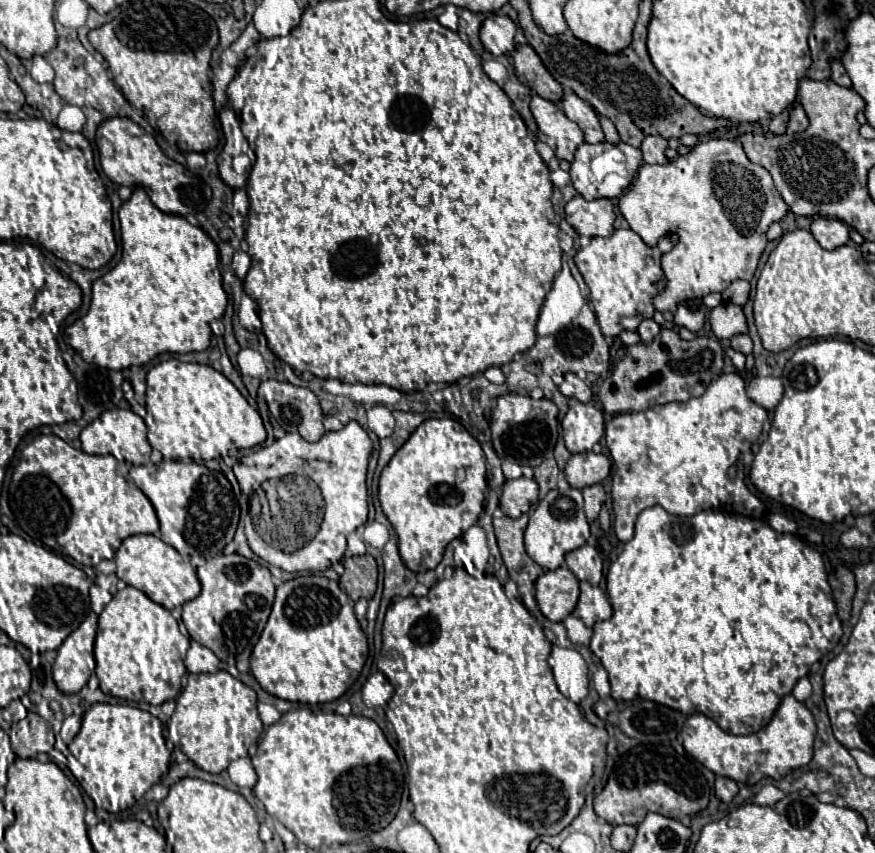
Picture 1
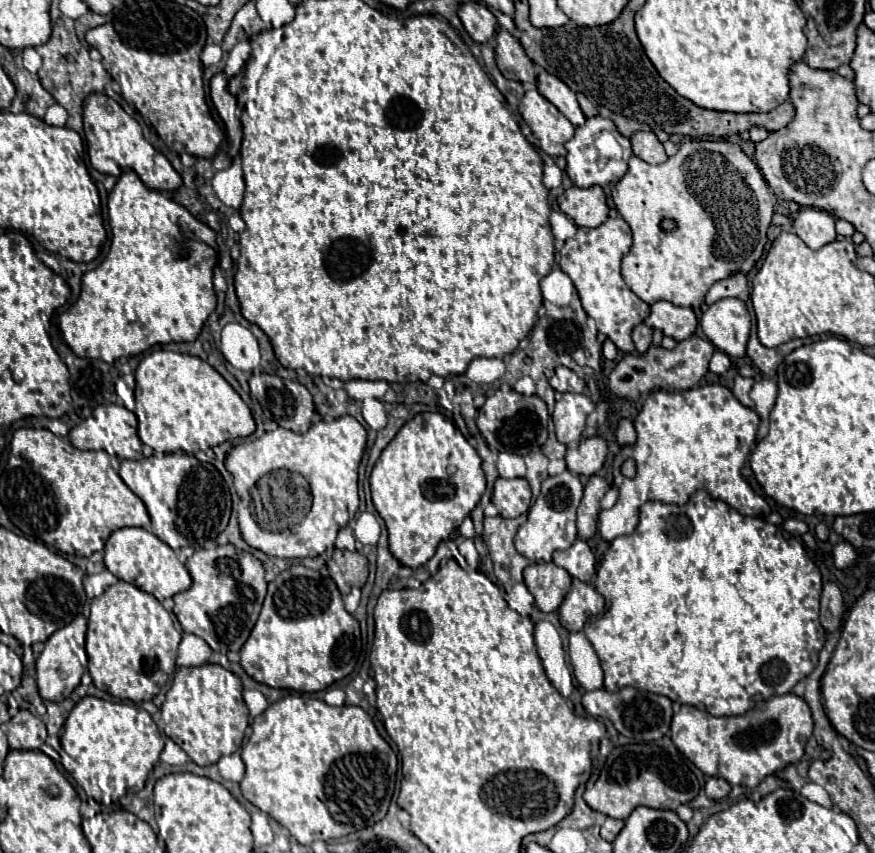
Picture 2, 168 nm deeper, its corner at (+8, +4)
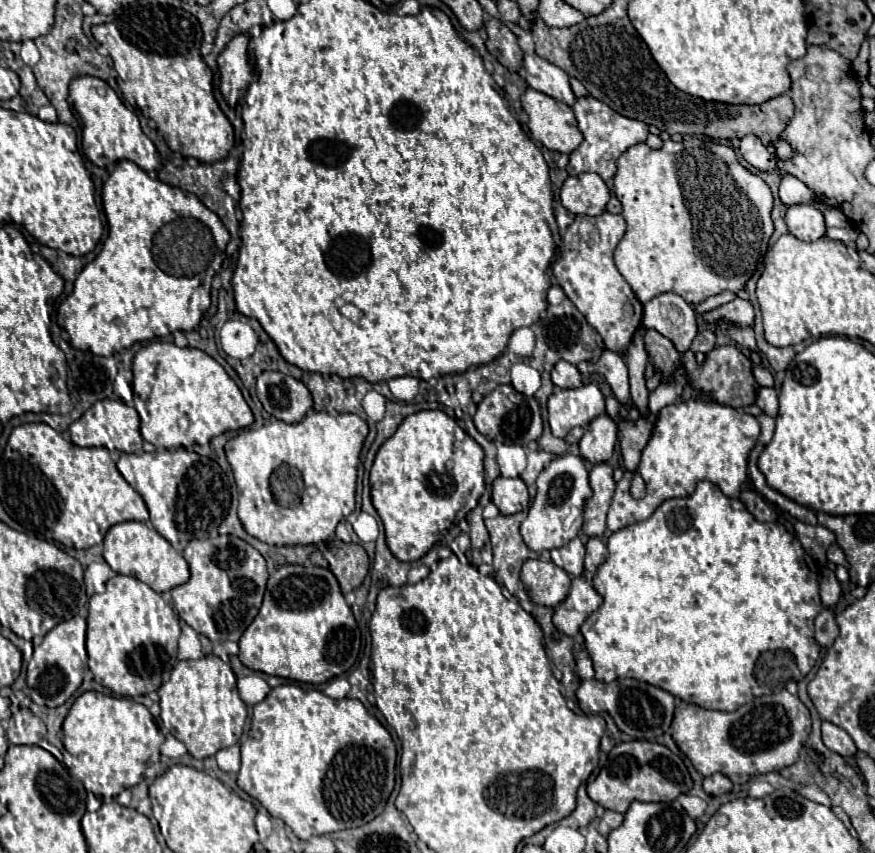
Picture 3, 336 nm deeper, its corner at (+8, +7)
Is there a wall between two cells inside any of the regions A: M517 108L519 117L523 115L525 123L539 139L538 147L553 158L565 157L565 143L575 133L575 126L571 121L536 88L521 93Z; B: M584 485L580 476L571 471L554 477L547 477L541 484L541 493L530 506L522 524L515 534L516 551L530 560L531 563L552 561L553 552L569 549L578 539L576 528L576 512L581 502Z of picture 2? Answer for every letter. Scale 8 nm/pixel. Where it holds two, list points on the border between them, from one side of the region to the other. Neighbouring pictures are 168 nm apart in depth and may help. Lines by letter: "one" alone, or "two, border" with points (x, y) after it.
A: one
B: one

